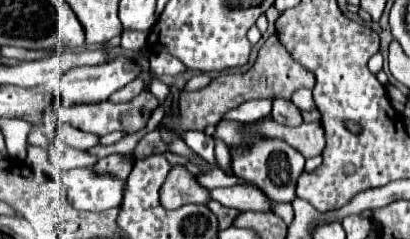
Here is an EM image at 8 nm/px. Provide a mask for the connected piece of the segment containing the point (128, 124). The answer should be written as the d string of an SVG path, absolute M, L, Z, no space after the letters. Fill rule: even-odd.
M143 90L137 98L125 104L113 104L109 100L97 104L77 104L77 130L95 136L105 136L109 132L135 134L143 130L159 106L157 96Z

